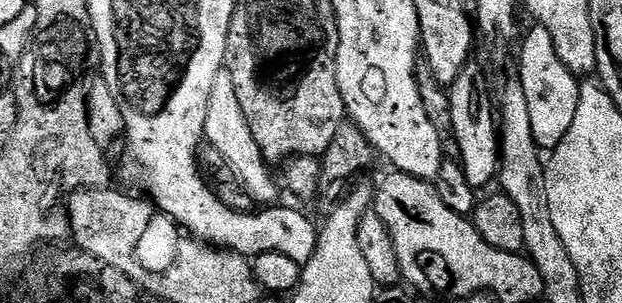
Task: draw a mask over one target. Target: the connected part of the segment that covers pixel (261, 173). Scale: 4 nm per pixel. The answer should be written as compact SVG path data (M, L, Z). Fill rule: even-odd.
M223 65L217 71L209 86L210 103L206 111L206 129L204 132L207 142L209 141L218 149L219 153L231 163L236 171L240 182L243 183L247 193L260 205L273 204L280 194L280 187L268 166L259 146L256 145L255 138L252 137L248 123L244 119L243 111L236 96L236 87L233 84L232 73L229 66Z

